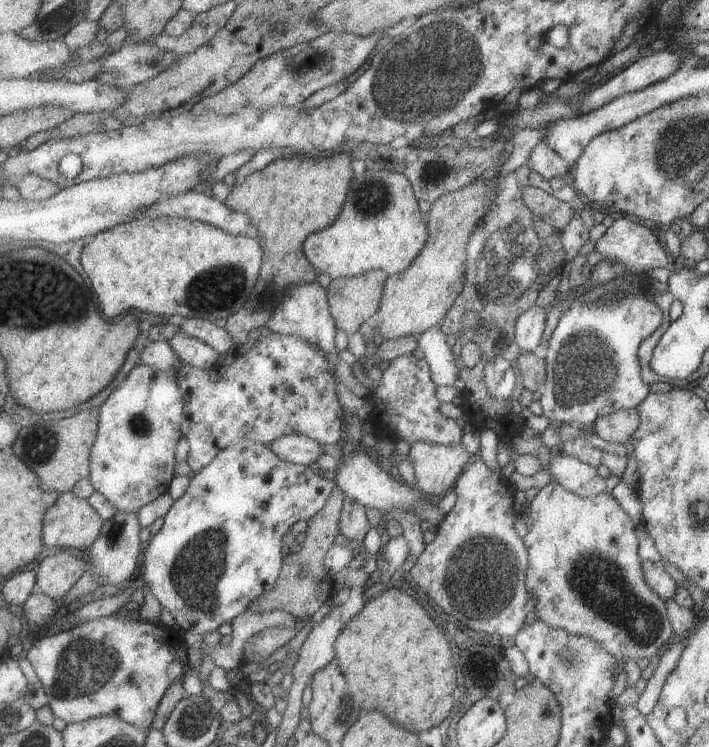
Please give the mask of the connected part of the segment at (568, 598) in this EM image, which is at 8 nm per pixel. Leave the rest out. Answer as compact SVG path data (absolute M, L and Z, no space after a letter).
M551 480L538 489L521 512L532 519L531 529L522 541L528 552L525 586L530 596L537 600L533 608L536 618L548 627L567 631L570 635L589 637L617 660L636 661L660 654L675 634L667 620L664 600L645 582L642 560L637 555L635 526L611 493L583 498Z

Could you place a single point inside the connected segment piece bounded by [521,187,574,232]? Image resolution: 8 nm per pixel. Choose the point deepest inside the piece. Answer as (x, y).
(553, 212)

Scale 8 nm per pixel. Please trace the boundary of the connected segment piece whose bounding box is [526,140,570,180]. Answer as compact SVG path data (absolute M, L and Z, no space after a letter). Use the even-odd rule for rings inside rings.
M540 140L533 148L527 165L537 174L549 180L554 176L559 176L568 180L570 172L568 162L565 162L559 153L556 153L545 141Z

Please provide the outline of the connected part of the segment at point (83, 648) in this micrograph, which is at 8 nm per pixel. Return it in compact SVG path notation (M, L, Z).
M113 617L93 619L76 624L68 631L43 637L28 650L26 656L45 688L48 704L67 724L115 715L147 731L153 727L158 708L169 688L189 669L187 646L183 636L172 627Z

